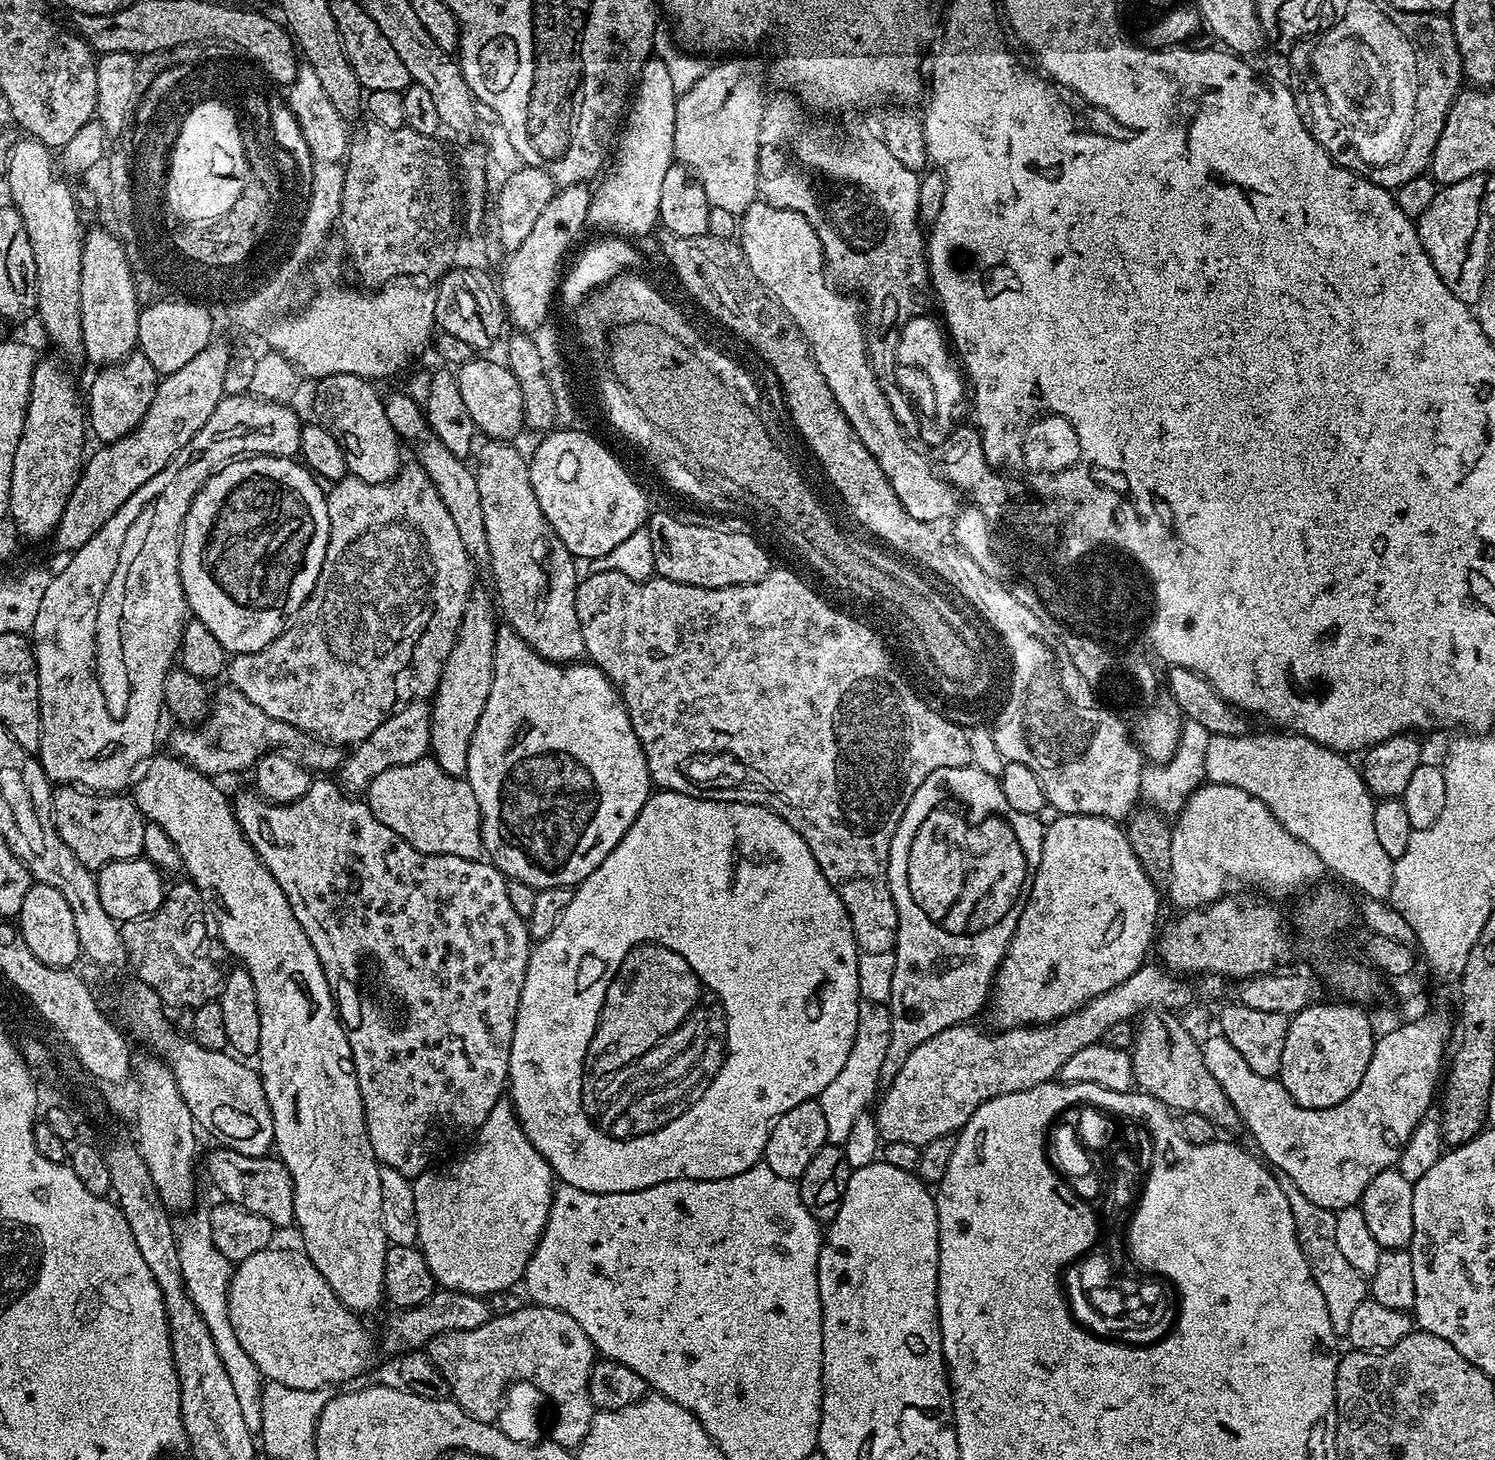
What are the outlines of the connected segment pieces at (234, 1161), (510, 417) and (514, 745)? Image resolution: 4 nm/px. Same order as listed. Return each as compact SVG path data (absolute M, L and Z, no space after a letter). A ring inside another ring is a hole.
M216 1146L208 1156L208 1176L227 1203L237 1204L250 1210L250 1214L266 1218L277 1229L293 1227L294 1186L286 1166L278 1158L247 1156L238 1154L233 1148Z
M473 358L459 365L455 373L458 391L462 394L466 411L470 413L470 418L474 418L477 429L483 435L485 432L488 440L515 441L520 428L525 427L522 386L518 386L518 378L514 378L507 363Z
M509 626L496 629L494 642L494 670L490 698L486 698L486 710L482 710L482 718L478 718L478 726L474 730L474 738L470 738L470 754L466 779L470 790L474 790L474 798L478 798L480 811L480 833L487 859L508 880L526 882L537 890L552 887L571 889L583 882L618 846L620 839L630 830L630 826L638 818L642 806L654 791L652 775L646 764L646 754L638 742L638 734L630 722L630 714L626 710L619 690L608 680L608 675L591 662L574 664L555 664L542 654L538 654L516 631Z

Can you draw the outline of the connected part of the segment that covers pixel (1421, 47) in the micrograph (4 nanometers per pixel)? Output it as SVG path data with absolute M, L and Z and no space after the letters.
M1389 7L1388 19L1394 22L1398 30L1402 30L1406 43L1412 47L1414 57L1414 84L1416 98L1412 113L1412 135L1408 137L1404 152L1393 164L1372 166L1367 169L1366 175L1369 180L1376 183L1379 188L1394 190L1402 186L1402 182L1410 182L1410 178L1418 178L1429 171L1434 154L1434 146L1442 134L1442 126L1448 117L1450 106L1456 100L1457 94L1462 90L1464 71L1462 70L1462 58L1458 50L1458 42L1454 38L1454 26L1451 19L1443 12L1403 12L1400 8Z

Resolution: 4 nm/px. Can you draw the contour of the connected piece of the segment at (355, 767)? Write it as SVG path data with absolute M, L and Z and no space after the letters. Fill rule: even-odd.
M424 698L412 700L405 708L386 718L386 722L382 722L374 734L370 734L345 755L344 763L338 769L340 787L349 794L364 794L367 793L370 782L374 782L382 770L425 759L430 752L428 743L431 721L432 709L429 701Z

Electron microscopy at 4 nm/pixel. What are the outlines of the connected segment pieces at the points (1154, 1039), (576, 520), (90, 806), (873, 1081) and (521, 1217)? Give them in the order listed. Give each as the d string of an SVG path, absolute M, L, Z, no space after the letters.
M1149 1010L1139 1017L1134 1029L1135 1040L1130 1051L1135 1087L1139 1091L1158 1097L1168 1109L1177 1113L1201 1116L1206 1123L1224 1132L1241 1131L1238 1110L1234 1110L1230 1098L1226 1098L1226 1090L1222 1090L1214 1074L1210 1074L1202 1045L1186 1034L1186 1026L1175 1011Z
M574 429L549 431L545 440L533 450L528 460L530 470L530 486L534 486L534 498L538 498L538 506L542 506L542 514L546 514L546 522L562 538L566 550L581 561L595 562L625 538L630 538L639 528L645 527L650 515L648 508L649 493L641 487L637 477L628 471L621 457L611 452L600 440L592 437L591 431L579 432Z
M61 784L52 789L52 821L56 823L58 834L66 846L82 862L82 866L99 870L110 862L119 860L137 859L144 851L142 834L146 823L144 816L140 813L140 807L137 806L135 799L124 797L124 794L97 794L89 792L79 786L71 784Z
M861 1003L858 1010L858 1034L854 1034L854 1046L850 1046L850 1058L846 1058L846 1066L842 1066L834 1082L830 1082L830 1086L826 1086L826 1090L822 1090L822 1094L818 1097L822 1115L826 1117L828 1143L843 1146L846 1138L850 1138L850 1130L854 1127L858 1114L869 1111L870 1105L877 1097L878 1089L881 1087L882 1062L886 1062L886 1050L890 1050L891 1029L892 1015L887 1003Z
M500 1099L494 1106L494 1110L490 1110L490 1114L486 1114L486 1122L482 1122L482 1126L476 1129L472 1142L473 1144L457 1160L452 1160L449 1164L442 1165L441 1168L433 1167L431 1170L425 1170L412 1180L414 1202L418 1210L418 1247L420 1253L426 1258L426 1266L430 1266L430 1274L436 1279L440 1288L458 1290L462 1294L492 1298L495 1292L504 1292L507 1288L514 1287L515 1284L517 1287L523 1281L526 1266L542 1238L544 1227L548 1221L550 1206L552 1205L554 1173L552 1167L546 1162L546 1158L542 1158L542 1154L530 1142L530 1138L526 1138L511 1099Z

